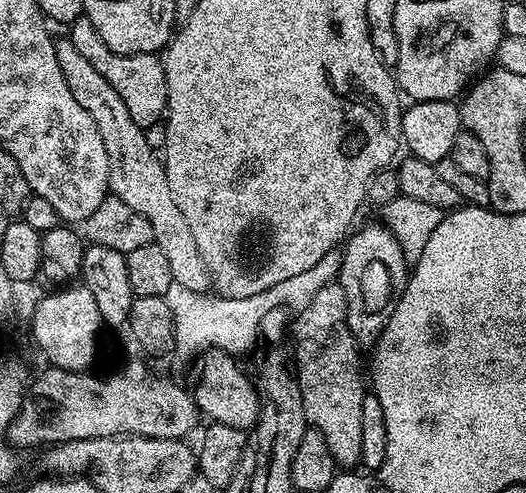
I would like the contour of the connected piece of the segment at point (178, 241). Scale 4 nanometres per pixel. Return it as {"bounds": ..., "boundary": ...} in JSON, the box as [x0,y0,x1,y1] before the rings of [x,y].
{"bounds":[56,39,210,294],"boundary":[[[71,39],[57,40],[56,54],[58,67],[62,67],[62,75],[66,79],[66,87],[70,87],[70,95],[78,99],[81,107],[90,111],[90,119],[98,127],[98,135],[102,135],[102,144],[106,146],[108,160],[108,188],[111,196],[122,199],[133,211],[138,211],[150,222],[154,231],[154,243],[162,247],[166,260],[170,263],[170,275],[173,281],[182,283],[182,287],[190,287],[190,291],[207,294],[210,289],[210,278],[206,271],[206,263],[202,263],[202,255],[198,255],[198,247],[194,243],[194,235],[186,224],[182,211],[178,211],[178,203],[174,203],[170,195],[170,183],[166,183],[166,171],[161,154],[146,143],[145,130],[130,119],[130,111],[126,111],[126,103],[118,96],[118,91],[98,75],[94,63],[88,62],[78,47],[74,47]]]}

